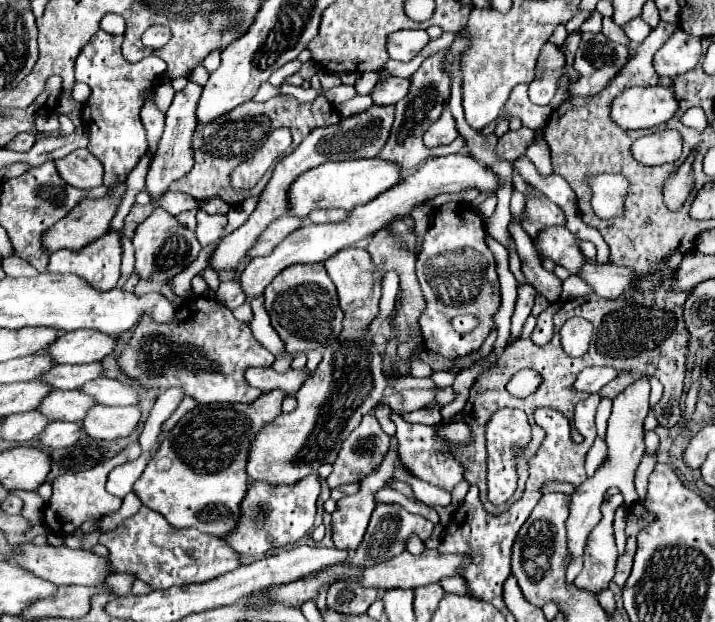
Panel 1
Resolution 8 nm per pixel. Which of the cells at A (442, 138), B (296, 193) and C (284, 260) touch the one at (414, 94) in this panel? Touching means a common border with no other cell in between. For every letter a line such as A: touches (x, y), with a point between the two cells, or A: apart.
A: touches (427, 129)
B: touches (393, 163)
C: touches (431, 157)

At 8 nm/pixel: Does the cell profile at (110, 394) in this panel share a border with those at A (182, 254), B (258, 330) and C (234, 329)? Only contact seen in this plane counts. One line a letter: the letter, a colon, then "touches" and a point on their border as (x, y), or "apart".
A: apart
B: apart
C: touches (133, 386)

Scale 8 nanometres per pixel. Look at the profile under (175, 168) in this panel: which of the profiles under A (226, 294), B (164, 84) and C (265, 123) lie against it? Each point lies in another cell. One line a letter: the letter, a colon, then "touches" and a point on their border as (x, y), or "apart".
A: apart
B: touches (171, 102)
C: touches (193, 160)

